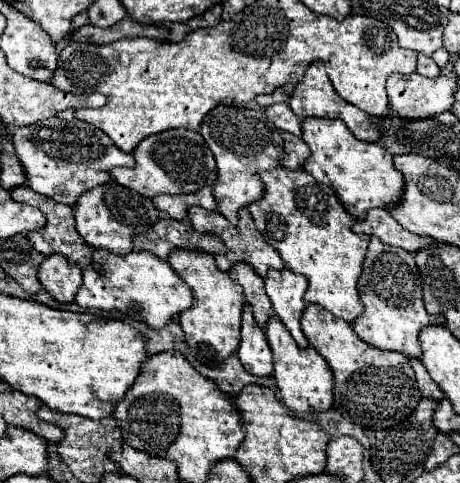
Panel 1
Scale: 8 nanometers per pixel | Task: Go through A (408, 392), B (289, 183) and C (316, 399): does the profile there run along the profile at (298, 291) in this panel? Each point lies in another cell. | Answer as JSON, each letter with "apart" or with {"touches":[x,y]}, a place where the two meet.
{"A":{"touches":[301,328]},"B":{"touches":[303,277]},"C":{"touches":[290,333]}}

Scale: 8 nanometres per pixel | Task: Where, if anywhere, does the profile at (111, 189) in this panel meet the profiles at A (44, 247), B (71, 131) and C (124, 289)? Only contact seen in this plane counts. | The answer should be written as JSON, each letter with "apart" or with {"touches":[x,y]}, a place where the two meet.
{"A":{"touches":[79,233]},"B":{"touches":[90,189]},"C":{"touches":[111,251]}}

